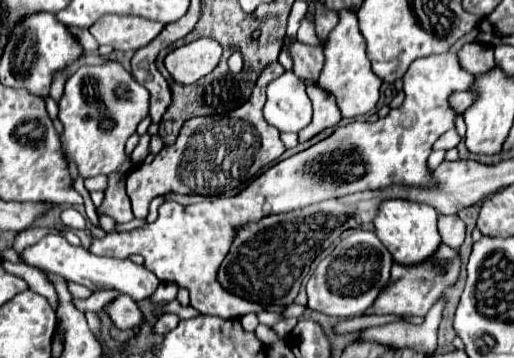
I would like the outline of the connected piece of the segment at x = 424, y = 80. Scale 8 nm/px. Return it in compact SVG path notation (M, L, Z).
M452 53L416 59L404 75L404 103L398 109L392 109L384 119L374 123L352 121L336 127L330 137L276 163L234 197L220 197L188 207L176 201L164 201L154 223L124 233L112 231L104 237L92 235L90 253L118 259L126 259L132 253L142 255L144 265L154 271L160 281L188 289L190 305L204 315L236 319L250 311L266 311L260 303L248 303L246 299L224 291L216 279L236 231L244 227L244 223L356 191L380 189L396 183L410 187L436 187L436 179L432 179L434 171L428 167L428 155L432 153L436 139L454 127L456 113L448 105L448 95L454 91L466 91L472 81L474 77L460 67L458 57Z

